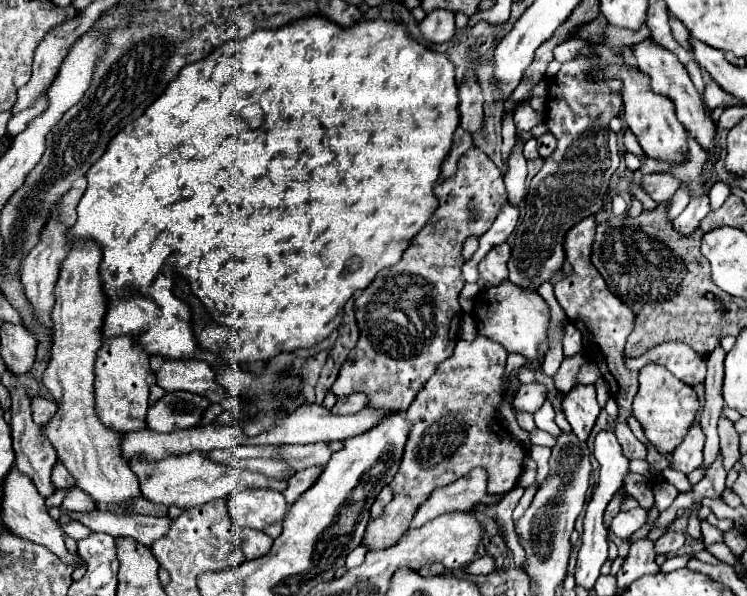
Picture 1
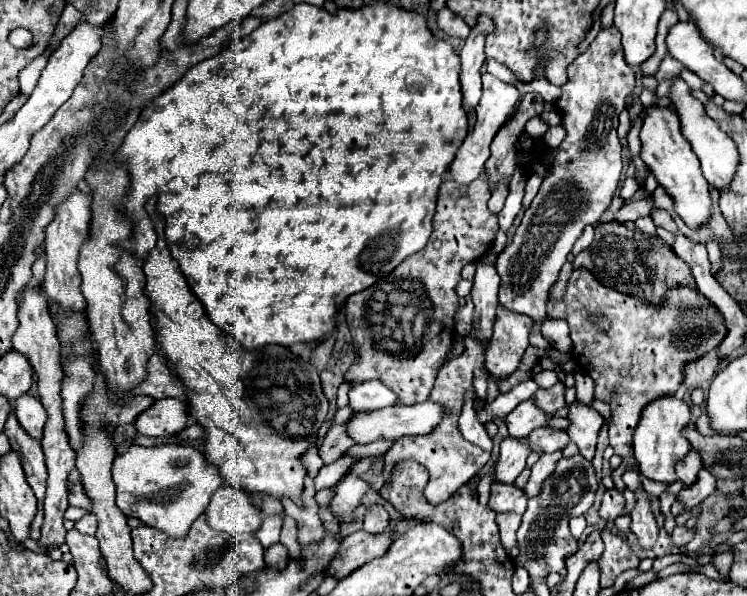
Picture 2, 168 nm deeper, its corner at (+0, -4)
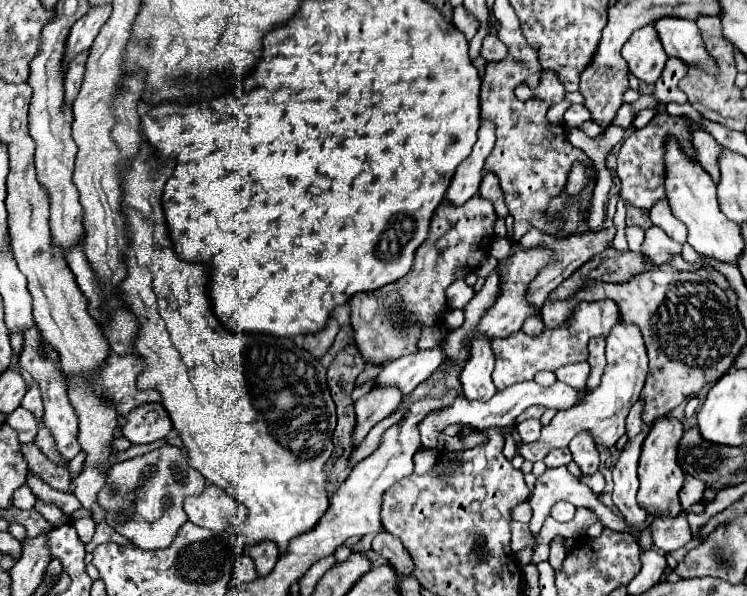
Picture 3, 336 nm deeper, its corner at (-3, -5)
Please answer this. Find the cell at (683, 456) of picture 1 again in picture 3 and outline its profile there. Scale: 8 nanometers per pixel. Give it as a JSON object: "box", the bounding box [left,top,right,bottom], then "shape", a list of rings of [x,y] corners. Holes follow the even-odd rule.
{"box":[679,475,705,509],"shape":[[[687,475],[685,483],[683,483],[683,489],[679,493],[681,507],[689,509],[693,503],[701,501],[703,499],[703,491],[705,491],[705,483],[699,481],[699,477],[695,477],[695,475]]]}

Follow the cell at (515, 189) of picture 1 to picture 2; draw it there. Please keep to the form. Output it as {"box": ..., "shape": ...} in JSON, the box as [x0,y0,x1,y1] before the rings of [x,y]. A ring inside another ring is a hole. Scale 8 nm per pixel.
{"box":[525,117,549,138],"shape":[[[537,117],[530,119],[525,126],[525,130],[534,138],[542,137],[548,128],[549,126]]]}

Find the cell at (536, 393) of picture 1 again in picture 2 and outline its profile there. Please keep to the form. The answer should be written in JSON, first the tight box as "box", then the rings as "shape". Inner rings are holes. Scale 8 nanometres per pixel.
{"box":[506,400,548,438],"shape":[[[526,400],[522,402],[514,412],[508,414],[506,418],[506,426],[508,426],[508,434],[512,438],[528,438],[532,430],[536,430],[536,426],[544,426],[548,422],[548,416],[532,402]]]}

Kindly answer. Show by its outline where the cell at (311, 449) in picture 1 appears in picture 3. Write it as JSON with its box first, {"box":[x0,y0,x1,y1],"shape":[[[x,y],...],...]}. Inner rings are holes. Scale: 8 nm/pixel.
{"box":[353,389,403,445],"shape":[[[387,389],[387,391],[369,391],[365,397],[361,397],[355,403],[355,429],[353,429],[353,445],[361,443],[365,439],[365,435],[387,415],[391,415],[391,411],[395,411],[395,407],[399,407],[403,395],[399,395],[399,391],[395,389]]]}

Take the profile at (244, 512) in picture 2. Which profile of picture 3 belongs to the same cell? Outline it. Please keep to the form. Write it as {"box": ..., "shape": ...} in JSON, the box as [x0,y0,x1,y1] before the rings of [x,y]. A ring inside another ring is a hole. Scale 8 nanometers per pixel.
{"box":[185,485,247,531],"shape":[[[207,485],[199,497],[187,497],[185,511],[191,523],[211,531],[227,531],[233,519],[247,517],[247,511],[215,485]]]}

